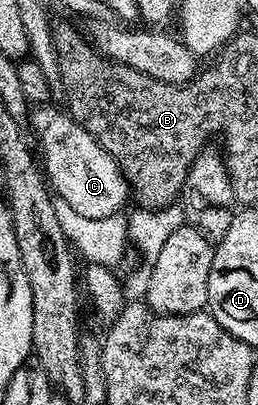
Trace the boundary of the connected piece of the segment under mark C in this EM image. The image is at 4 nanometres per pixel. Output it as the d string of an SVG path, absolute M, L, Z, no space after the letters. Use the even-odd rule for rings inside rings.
M39 105L29 115L29 127L35 130L39 138L41 166L52 192L69 201L70 208L82 217L101 218L122 212L123 202L129 199L127 178L123 170L115 158L72 115L66 110L58 111L55 107L58 106Z

